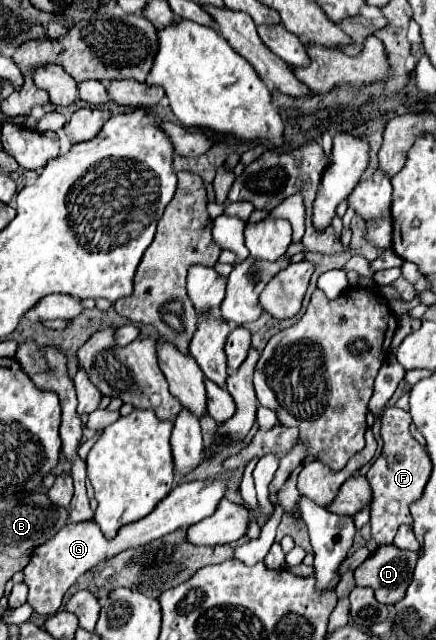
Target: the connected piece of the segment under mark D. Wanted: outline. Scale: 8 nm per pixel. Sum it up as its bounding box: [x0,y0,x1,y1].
[356,544,418,606]

